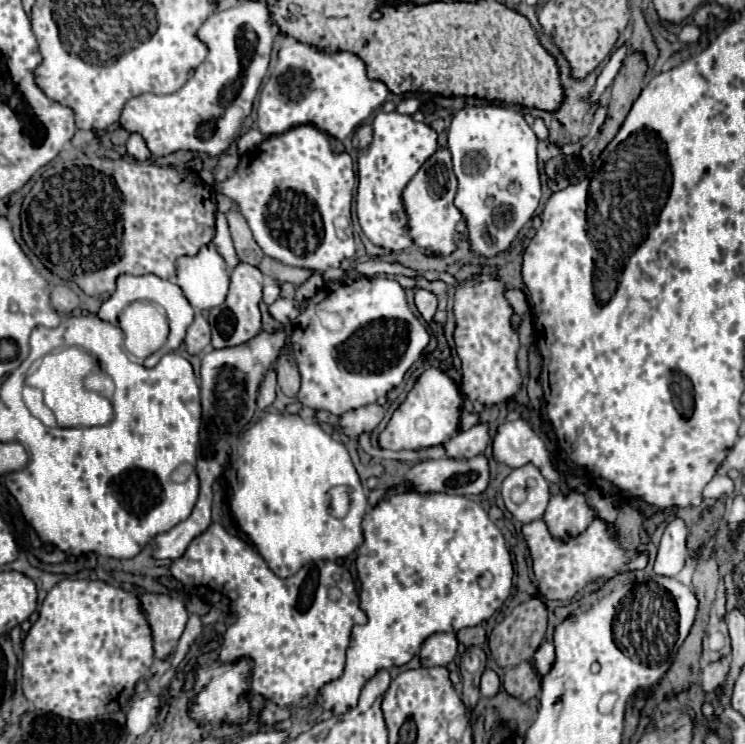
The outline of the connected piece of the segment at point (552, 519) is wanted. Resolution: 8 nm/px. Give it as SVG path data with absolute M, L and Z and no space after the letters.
M571 490L569 494L555 494L549 500L547 512L543 516L553 538L577 538L587 530L587 526L597 520L599 514L589 506L583 492Z

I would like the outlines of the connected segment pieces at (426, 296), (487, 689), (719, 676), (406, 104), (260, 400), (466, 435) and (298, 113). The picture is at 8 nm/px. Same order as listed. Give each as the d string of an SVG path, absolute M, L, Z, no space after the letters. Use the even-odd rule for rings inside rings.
M417 290L415 292L415 304L417 304L421 316L425 320L431 320L435 310L437 310L437 294L431 290Z
M485 670L481 676L481 696L485 698L493 698L499 692L499 676L493 670Z
M721 658L721 660L717 660L717 662L707 664L707 666L701 670L701 688L703 688L705 692L717 690L717 688L725 682L727 672L729 672L729 658Z
M407 97L397 105L397 111L401 114L413 115L419 107L420 103L415 97Z
M269 368L263 376L263 382L259 386L259 394L257 394L257 406L259 410L265 410L273 404L275 400L275 390L277 390L277 374L273 368Z
M479 422L473 428L459 432L443 446L451 458L471 458L481 454L489 446L489 442L491 442L489 422Z
M285 38L283 44L277 66L259 96L257 126L265 136L281 134L293 126L311 124L333 138L343 140L385 102L389 94L387 86L383 82L369 80L367 66L357 58L357 54L345 50L323 52L295 38ZM299 84L303 88L301 92L295 92L295 86Z

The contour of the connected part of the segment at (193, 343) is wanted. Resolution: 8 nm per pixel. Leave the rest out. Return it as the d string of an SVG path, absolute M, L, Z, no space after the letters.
M195 314L195 320L187 328L185 336L185 346L189 354L201 354L211 342L211 332L209 332L209 322L205 320L203 314Z

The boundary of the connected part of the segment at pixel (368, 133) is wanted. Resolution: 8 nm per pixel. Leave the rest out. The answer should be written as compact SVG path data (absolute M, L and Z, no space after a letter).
M369 124L359 126L357 132L355 132L355 136L353 136L353 146L355 146L357 150L363 150L363 148L371 142L371 136L373 136L373 128L371 128Z

